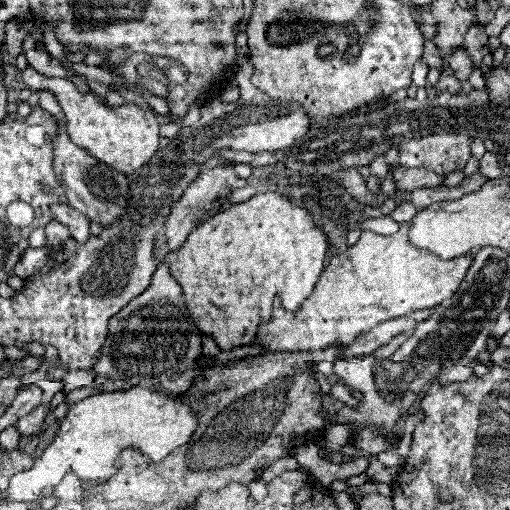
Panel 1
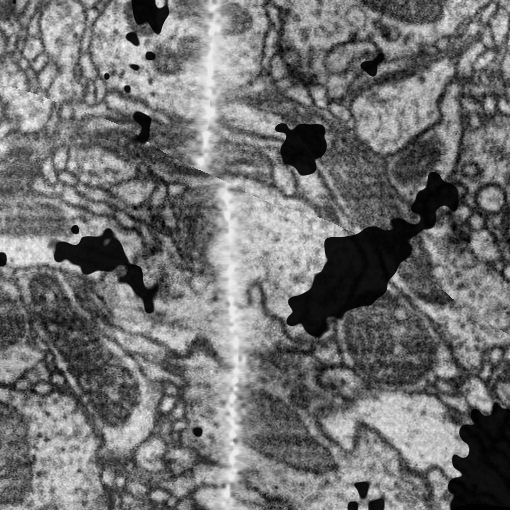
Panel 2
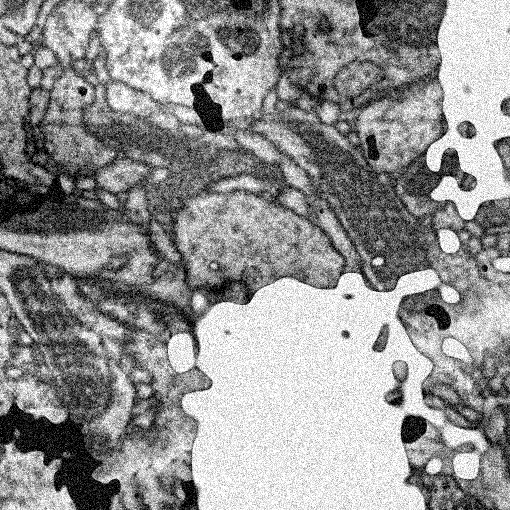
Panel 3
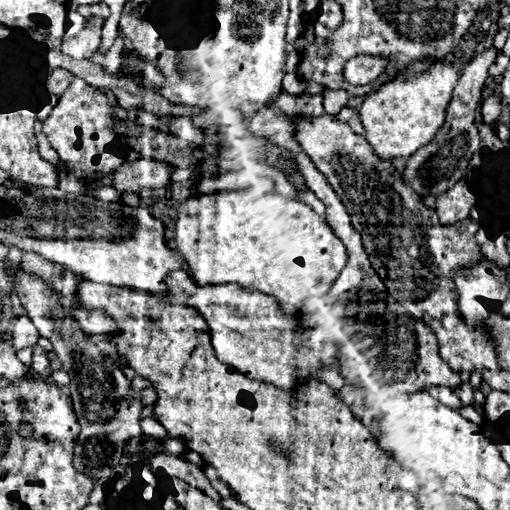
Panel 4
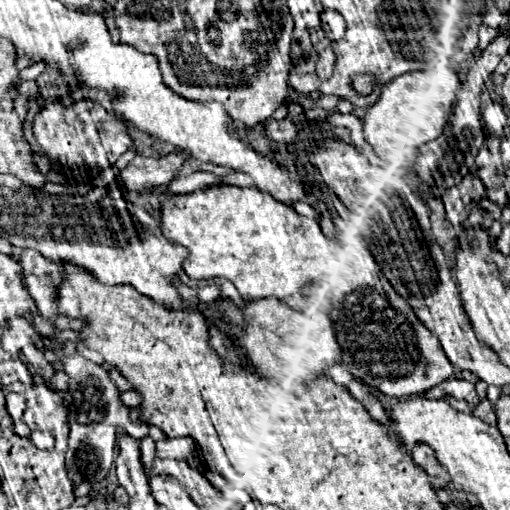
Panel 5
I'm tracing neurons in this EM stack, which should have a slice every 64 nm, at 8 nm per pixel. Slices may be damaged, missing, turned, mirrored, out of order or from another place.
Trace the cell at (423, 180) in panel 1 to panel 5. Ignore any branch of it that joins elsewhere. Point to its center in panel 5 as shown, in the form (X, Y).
(145, 173)

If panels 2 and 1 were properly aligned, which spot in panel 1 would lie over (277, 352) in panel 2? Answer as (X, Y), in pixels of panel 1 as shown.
(259, 354)

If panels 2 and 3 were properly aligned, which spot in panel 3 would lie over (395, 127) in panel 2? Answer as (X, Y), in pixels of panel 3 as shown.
(401, 146)

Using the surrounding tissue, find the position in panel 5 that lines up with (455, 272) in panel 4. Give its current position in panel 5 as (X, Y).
(462, 271)

